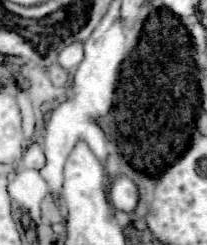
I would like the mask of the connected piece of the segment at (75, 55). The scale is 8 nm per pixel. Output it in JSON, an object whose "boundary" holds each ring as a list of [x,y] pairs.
{"boundary":[[[81,42],[69,44],[69,46],[63,48],[61,54],[59,54],[59,64],[61,64],[65,70],[75,70],[81,60],[83,60],[83,44],[81,44]]]}

